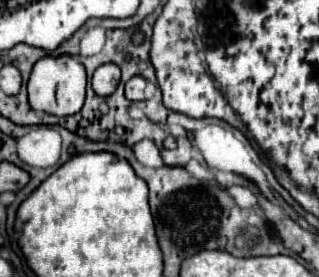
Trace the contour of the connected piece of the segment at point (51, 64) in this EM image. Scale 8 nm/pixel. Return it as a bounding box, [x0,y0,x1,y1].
[27,54,85,116]

